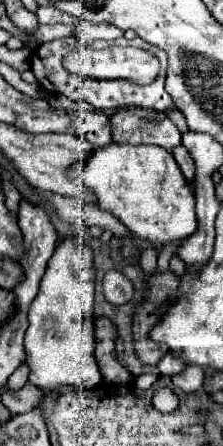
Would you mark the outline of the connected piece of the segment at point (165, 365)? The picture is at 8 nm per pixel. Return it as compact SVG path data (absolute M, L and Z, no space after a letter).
M167 353L161 361L159 361L159 371L161 371L161 375L167 375L167 377L173 377L173 375L177 375L177 373L181 373L183 369L185 369L185 363L181 361L181 359L177 359L175 355L171 355L171 353Z

